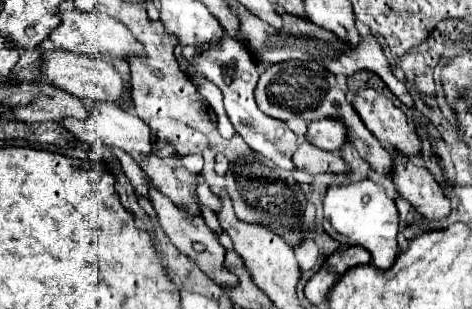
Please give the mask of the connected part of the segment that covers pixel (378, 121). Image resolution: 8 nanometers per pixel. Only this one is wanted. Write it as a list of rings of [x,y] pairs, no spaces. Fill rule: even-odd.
[[[371,86],[359,88],[353,94],[353,108],[381,144],[407,154],[419,154],[421,142],[415,130],[407,124],[405,114],[379,90]]]

